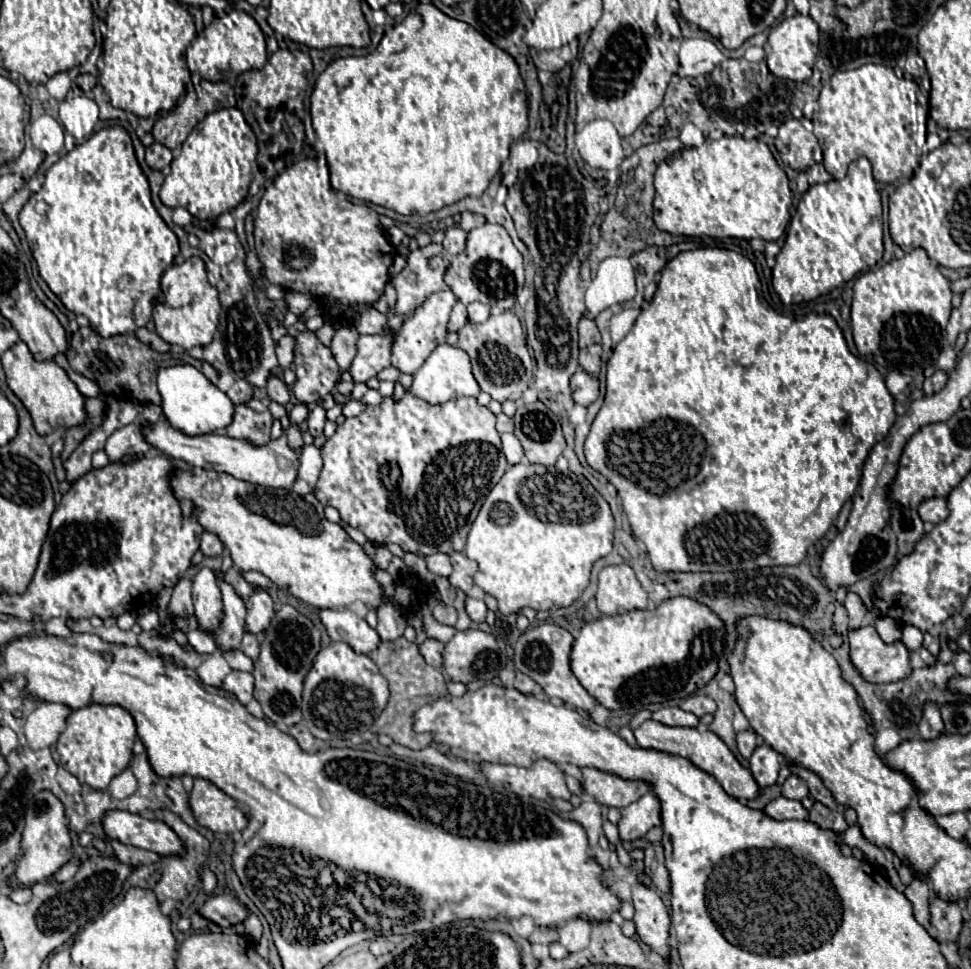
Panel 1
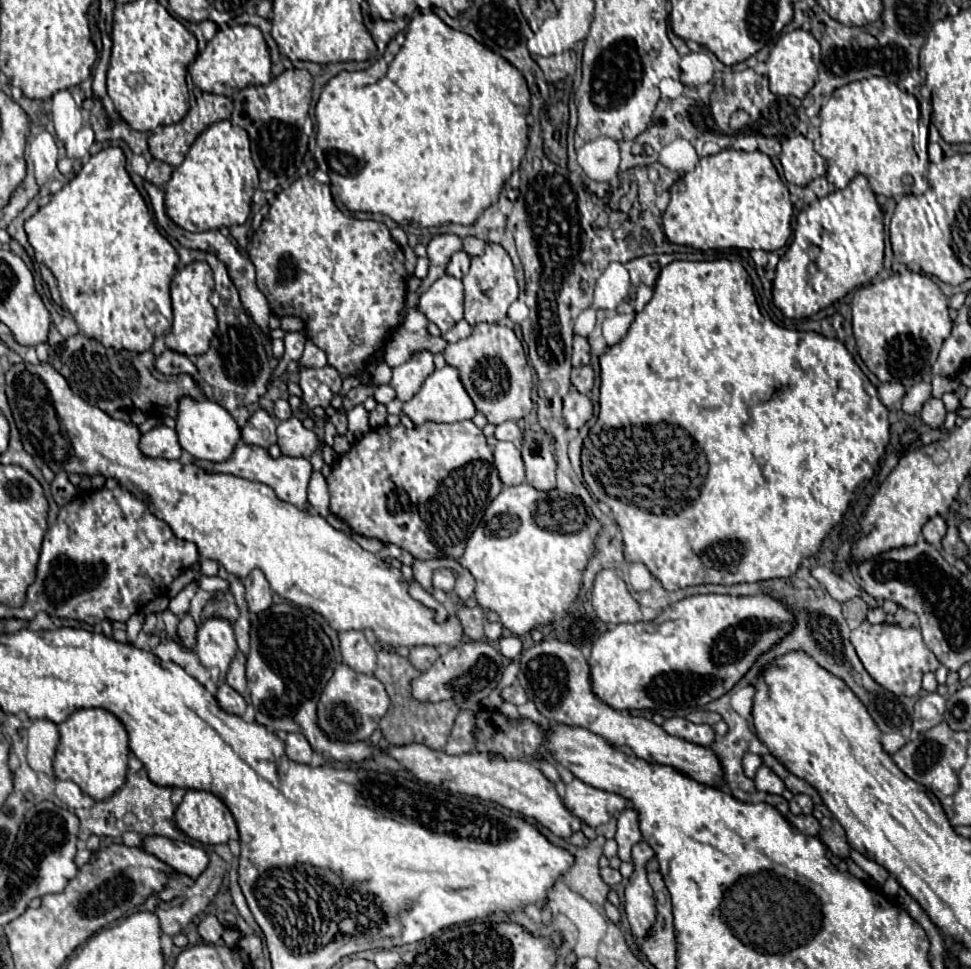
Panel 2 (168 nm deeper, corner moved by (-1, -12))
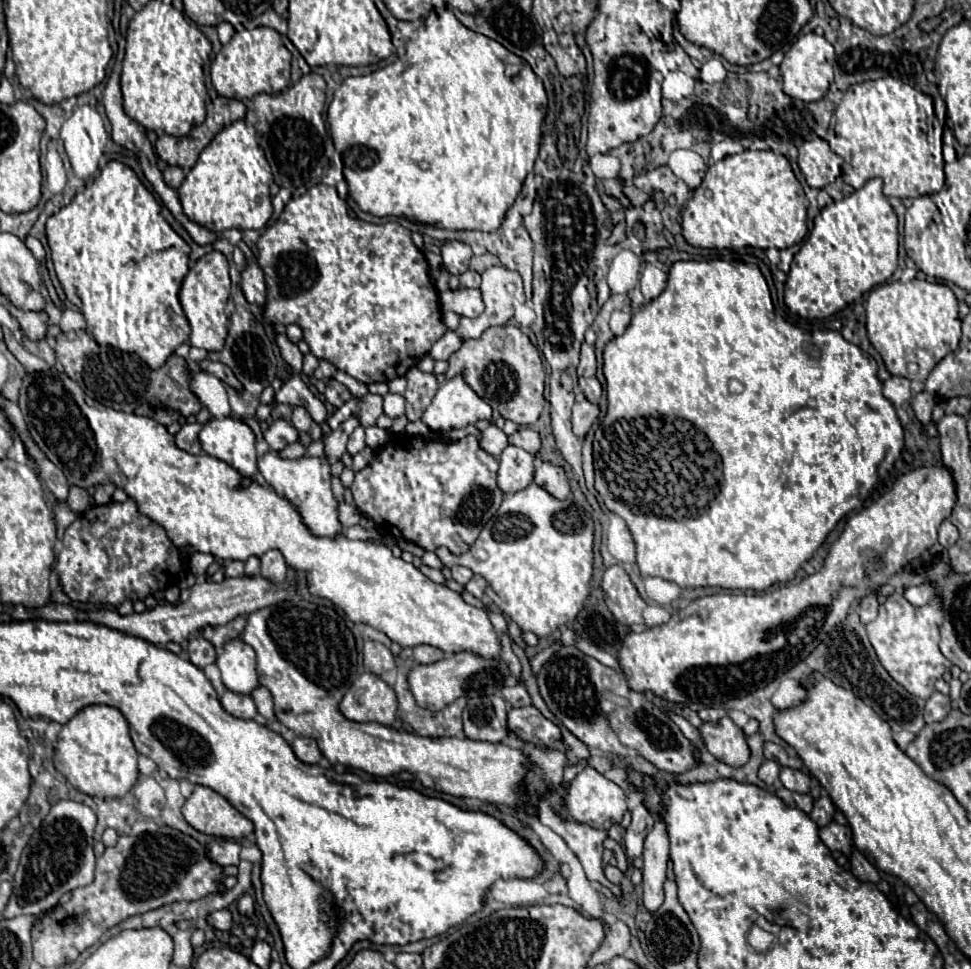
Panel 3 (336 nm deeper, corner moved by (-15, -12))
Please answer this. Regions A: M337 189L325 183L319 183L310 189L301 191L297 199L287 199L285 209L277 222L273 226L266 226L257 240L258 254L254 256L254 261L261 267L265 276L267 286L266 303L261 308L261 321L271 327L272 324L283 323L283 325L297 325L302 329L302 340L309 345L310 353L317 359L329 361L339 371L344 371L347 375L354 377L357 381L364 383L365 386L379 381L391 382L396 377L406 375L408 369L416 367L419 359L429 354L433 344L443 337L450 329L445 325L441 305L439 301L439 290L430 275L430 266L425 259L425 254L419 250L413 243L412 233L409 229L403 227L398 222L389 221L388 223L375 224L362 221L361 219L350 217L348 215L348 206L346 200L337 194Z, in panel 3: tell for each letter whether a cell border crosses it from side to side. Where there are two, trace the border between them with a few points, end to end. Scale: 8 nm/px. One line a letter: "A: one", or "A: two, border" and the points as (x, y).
A: one

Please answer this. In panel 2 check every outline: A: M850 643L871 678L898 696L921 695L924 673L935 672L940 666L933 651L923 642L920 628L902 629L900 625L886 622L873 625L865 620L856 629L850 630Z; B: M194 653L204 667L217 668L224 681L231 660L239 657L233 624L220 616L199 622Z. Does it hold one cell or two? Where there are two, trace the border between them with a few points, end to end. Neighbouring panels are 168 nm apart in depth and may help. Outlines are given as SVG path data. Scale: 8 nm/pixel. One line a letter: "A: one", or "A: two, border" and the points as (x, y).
A: one
B: one

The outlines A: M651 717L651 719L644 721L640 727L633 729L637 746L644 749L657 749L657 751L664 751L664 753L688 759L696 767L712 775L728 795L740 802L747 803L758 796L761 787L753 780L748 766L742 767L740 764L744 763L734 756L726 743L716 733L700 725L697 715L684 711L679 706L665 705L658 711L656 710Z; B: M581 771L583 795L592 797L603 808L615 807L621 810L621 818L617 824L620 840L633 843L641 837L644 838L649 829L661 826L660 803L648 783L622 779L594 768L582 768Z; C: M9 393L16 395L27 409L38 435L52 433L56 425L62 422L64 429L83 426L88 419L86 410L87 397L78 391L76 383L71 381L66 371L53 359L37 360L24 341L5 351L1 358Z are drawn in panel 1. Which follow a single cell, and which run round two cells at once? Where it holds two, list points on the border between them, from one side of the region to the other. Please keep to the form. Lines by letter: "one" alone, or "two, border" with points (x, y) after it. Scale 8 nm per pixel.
A: two, border (651, 719), (679, 726), (697, 727), (700, 725)
B: two, border (650, 792), (645, 792), (621, 810)
C: one

